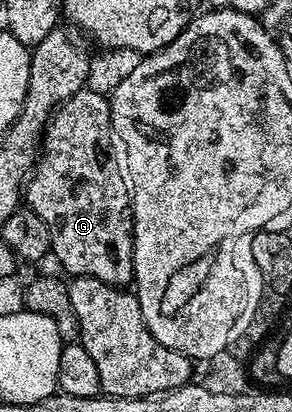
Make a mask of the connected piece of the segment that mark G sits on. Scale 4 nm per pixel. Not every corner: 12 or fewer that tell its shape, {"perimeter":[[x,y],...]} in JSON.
{"perimeter":[[109,97],[52,113],[22,196],[69,277],[128,286]]}

